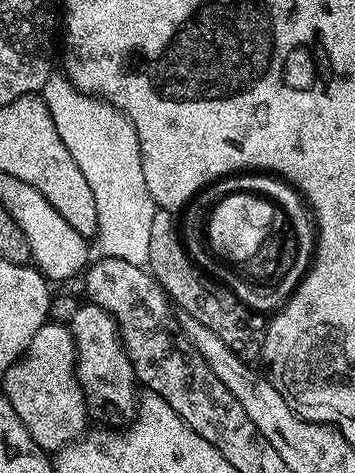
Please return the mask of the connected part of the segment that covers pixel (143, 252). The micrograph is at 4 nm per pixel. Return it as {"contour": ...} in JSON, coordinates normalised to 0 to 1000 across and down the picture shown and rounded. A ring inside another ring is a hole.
{"contour":[[[149,152],[121,178],[110,205],[132,220],[177,304],[211,330],[223,364],[268,412],[268,448],[279,448],[268,520],[301,545],[358,550],[358,558],[408,562],[425,518],[425,465],[437,429],[414,406],[403,372],[397,300],[380,271],[341,235],[293,207],[265,207],[214,188],[180,154]],[[197,197],[197,199],[194,199]]]}

